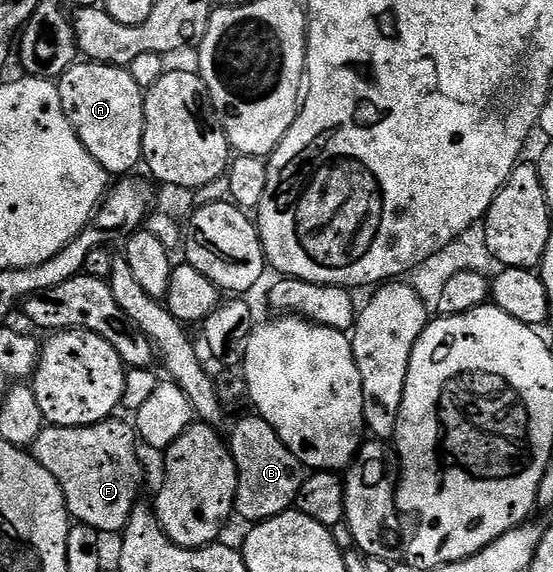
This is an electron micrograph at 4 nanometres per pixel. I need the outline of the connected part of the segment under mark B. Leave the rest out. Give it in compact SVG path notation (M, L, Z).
M257 414L250 415L236 422L229 435L229 447L239 479L235 491L235 512L241 518L258 522L288 511L298 501L305 472L299 459L289 451L285 442L281 442L277 430Z

